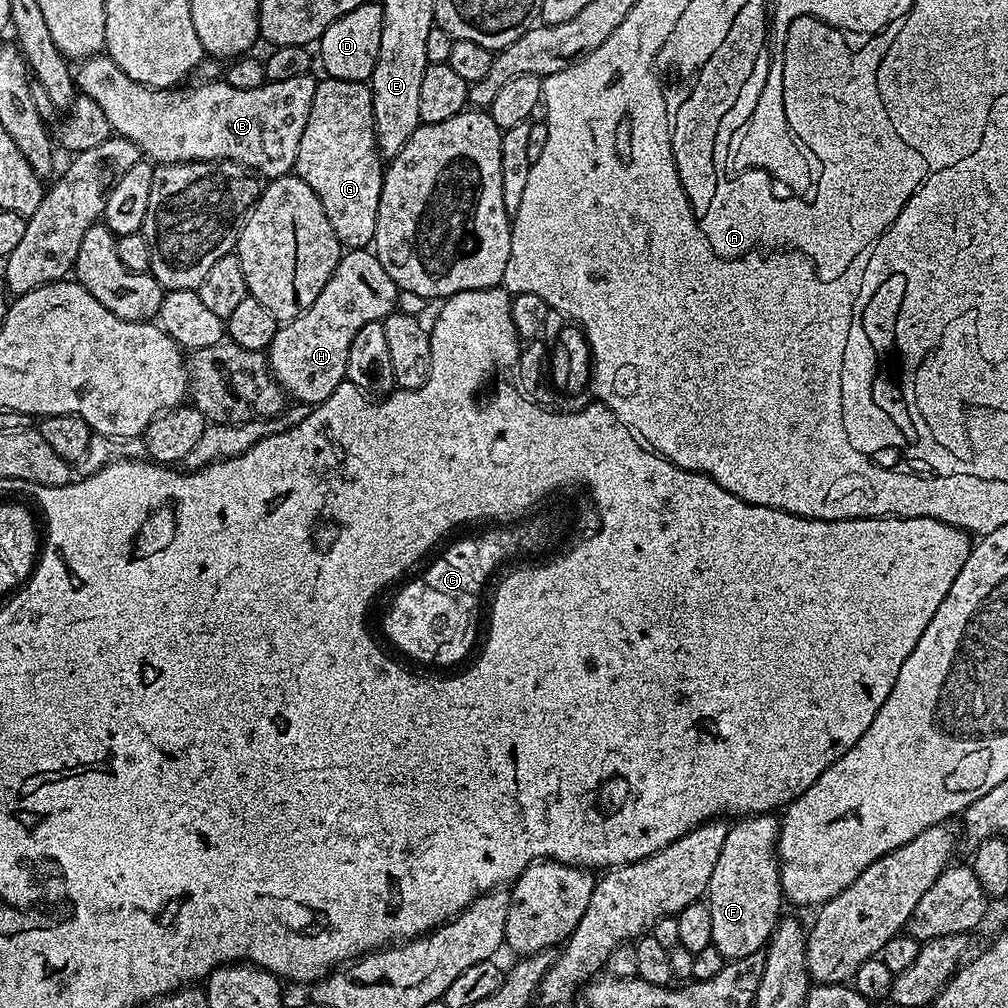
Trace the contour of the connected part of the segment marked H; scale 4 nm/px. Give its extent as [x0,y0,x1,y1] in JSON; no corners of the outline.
[266,248,397,406]

